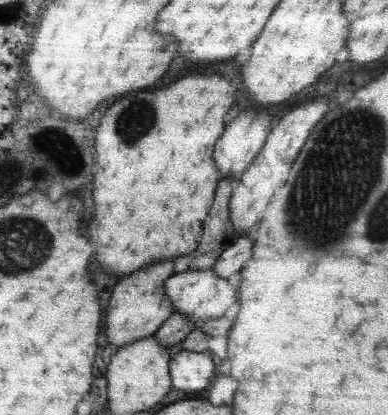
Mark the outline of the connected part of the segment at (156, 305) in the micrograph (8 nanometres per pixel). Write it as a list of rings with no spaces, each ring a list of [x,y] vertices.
[[[167,259],[145,266],[145,270],[137,270],[137,274],[129,274],[129,278],[123,278],[115,286],[105,310],[105,334],[113,349],[153,336],[163,322],[168,320],[173,310],[172,302],[164,292],[164,282],[174,274],[173,260]]]

